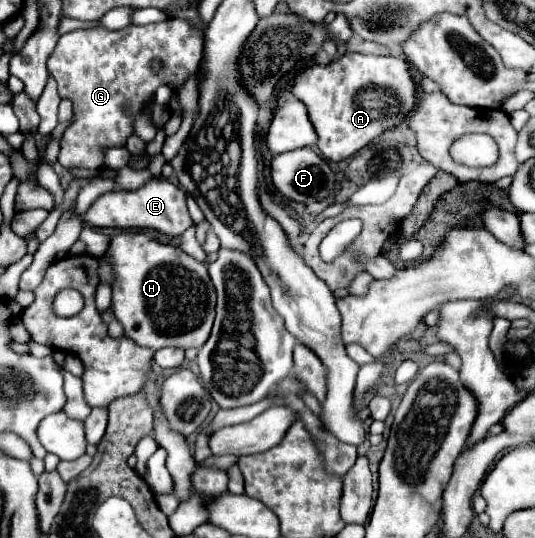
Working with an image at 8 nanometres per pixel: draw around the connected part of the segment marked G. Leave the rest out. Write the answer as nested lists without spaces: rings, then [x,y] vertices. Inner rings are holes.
[[[168,18],[164,22],[148,24],[148,26],[126,26],[122,30],[74,30],[68,32],[70,38],[70,100],[74,102],[76,120],[66,128],[62,136],[62,148],[58,154],[58,162],[64,168],[102,168],[102,152],[110,146],[124,146],[126,138],[132,136],[132,120],[126,116],[126,108],[142,110],[142,104],[154,94],[158,84],[174,84],[178,86],[179,102],[183,111],[182,123],[176,134],[168,136],[162,146],[162,154],[166,162],[170,162],[188,139],[194,118],[198,113],[198,64],[202,58],[202,34],[196,32],[190,24],[180,18]],[[158,60],[160,70],[152,68],[152,62]]]

